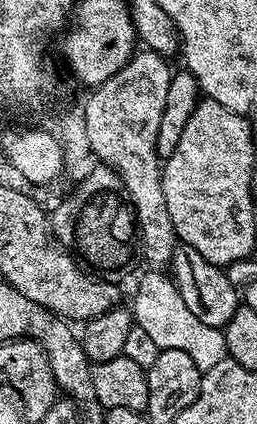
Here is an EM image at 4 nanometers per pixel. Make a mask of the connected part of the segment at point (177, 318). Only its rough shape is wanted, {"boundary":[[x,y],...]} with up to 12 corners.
{"boundary":[[144,274],[135,326],[203,371],[228,356],[225,332],[188,311],[173,276]]}

